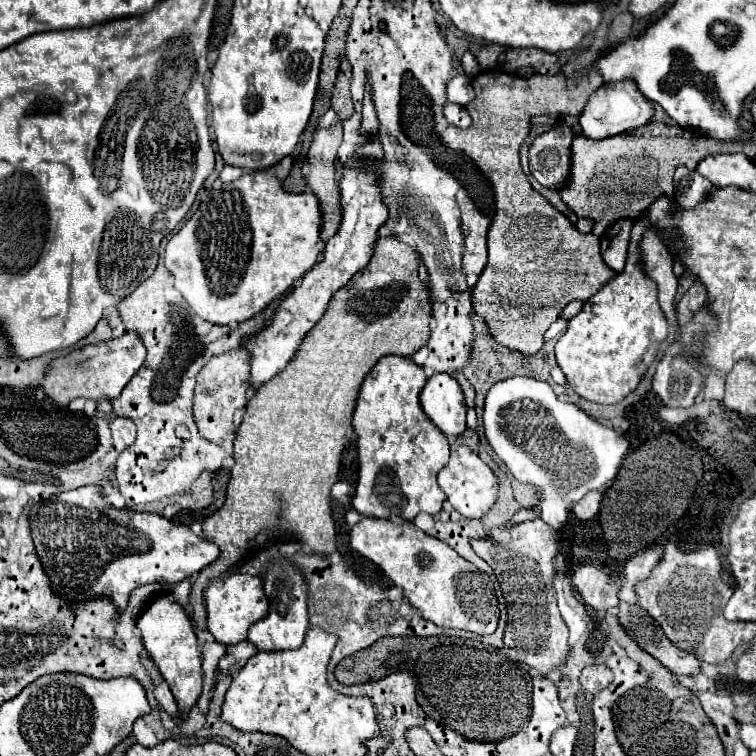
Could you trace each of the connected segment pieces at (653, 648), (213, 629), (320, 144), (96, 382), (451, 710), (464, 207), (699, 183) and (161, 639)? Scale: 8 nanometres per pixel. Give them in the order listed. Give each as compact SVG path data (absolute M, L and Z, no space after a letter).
M620 602L616 612L620 624L624 626L626 634L648 654L660 660L672 674L676 676L690 676L700 672L700 660L680 648L676 648L666 634L660 630L656 620L648 618L646 610L638 604Z
M230 574L224 578L222 586L210 584L206 590L206 610L208 610L208 630L222 644L238 644L246 640L248 628L268 614L268 598L264 594L262 578L250 574Z
M332 124L328 130L318 130L314 134L312 146L308 150L308 164L310 164L310 172L308 172L308 186L312 190L312 194L318 198L320 202L320 212L322 212L322 228L320 228L320 238L326 242L328 238L332 238L332 234L336 234L338 226L340 226L340 202L338 202L338 180L336 180L336 150L342 142L342 124Z
M94 344L84 346L82 350L74 350L72 354L60 356L48 364L48 374L44 376L42 390L58 406L68 406L68 402L74 398L114 400L144 364L142 356L146 358L146 354L142 354L142 348L94 348Z
M502 626L490 636L444 630L436 636L436 642L430 636L380 638L370 648L340 660L334 676L346 686L354 686L374 682L376 676L382 676L384 666L406 668L418 680L418 704L430 718L450 724L468 740L496 742L520 732L532 716L532 676L516 660L514 650L504 646L502 638Z
M460 190L456 194L456 202L458 208L462 212L460 220L462 220L462 232L464 236L464 254L462 254L462 270L466 274L466 282L468 288L472 288L476 284L476 280L480 278L480 272L486 266L486 234L490 228L490 220L474 206L474 202L468 198L466 190Z
M678 166L674 172L674 198L684 208L696 206L712 188L714 188L712 182L700 176L698 170L690 170L688 166Z
M160 596L144 610L138 620L138 628L142 632L142 642L148 656L152 658L174 694L174 700L178 704L178 716L186 718L202 690L202 654L190 616L178 602L170 600L168 596Z

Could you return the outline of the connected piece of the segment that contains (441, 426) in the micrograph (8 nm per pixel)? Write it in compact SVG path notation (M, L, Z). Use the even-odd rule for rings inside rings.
M432 374L422 392L420 406L432 424L446 436L462 436L466 430L466 400L460 384L450 374Z

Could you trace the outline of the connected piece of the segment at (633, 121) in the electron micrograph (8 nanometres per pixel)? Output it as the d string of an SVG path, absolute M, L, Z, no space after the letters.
M616 82L616 84L604 84L600 86L584 106L580 114L580 134L590 140L604 140L628 130L634 130L638 126L644 126L652 118L654 110L650 102L638 92L634 82Z

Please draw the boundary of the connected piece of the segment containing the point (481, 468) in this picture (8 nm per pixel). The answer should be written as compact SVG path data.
M464 444L452 448L448 464L438 474L438 484L446 492L448 502L466 518L482 518L492 508L492 504L496 502L498 484L496 484L494 472L480 460L478 454L474 454Z

